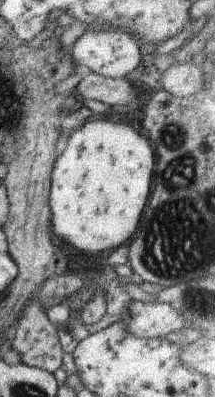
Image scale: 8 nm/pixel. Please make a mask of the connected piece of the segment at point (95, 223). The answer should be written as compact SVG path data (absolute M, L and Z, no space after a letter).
M95 115L81 129L68 137L62 155L55 160L50 175L50 227L56 239L63 239L78 253L97 254L116 249L136 233L140 215L148 203L154 173L154 149L133 126L112 121L106 115Z

